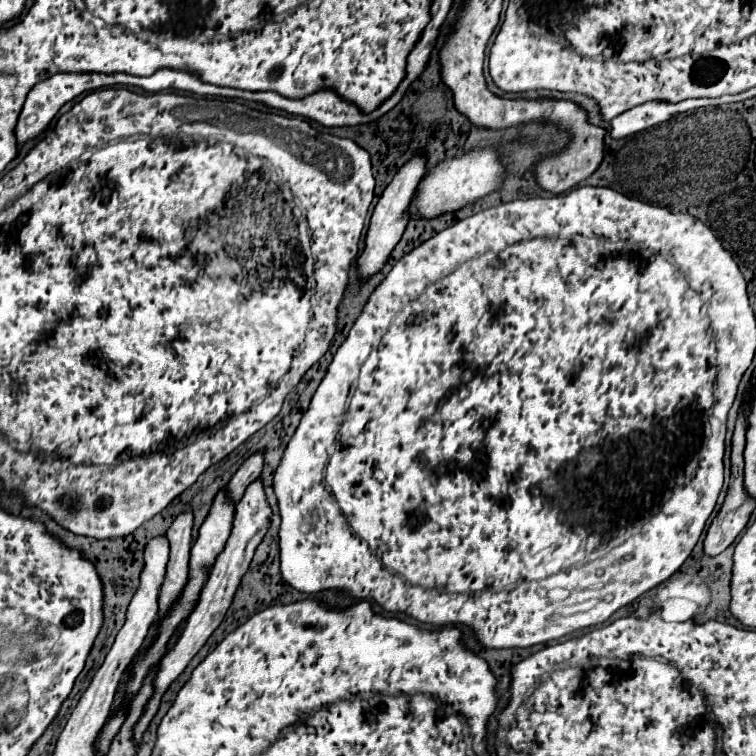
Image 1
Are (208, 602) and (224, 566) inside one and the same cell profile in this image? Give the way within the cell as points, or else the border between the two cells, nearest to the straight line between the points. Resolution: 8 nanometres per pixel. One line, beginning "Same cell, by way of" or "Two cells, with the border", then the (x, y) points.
Same cell, by way of (215, 584)

